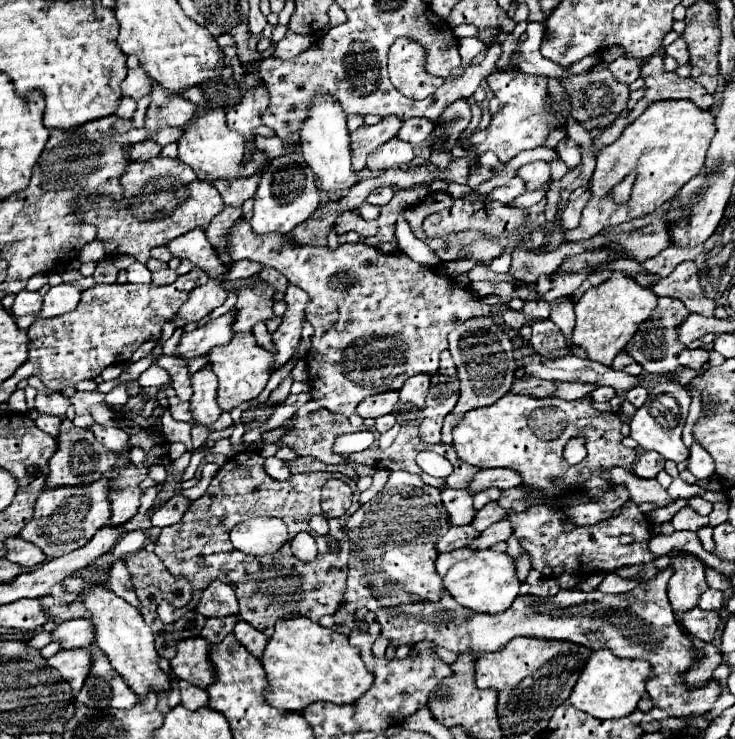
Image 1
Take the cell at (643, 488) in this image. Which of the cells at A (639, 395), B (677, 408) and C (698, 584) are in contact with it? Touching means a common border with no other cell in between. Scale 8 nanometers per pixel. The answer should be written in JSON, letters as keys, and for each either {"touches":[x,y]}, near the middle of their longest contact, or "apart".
{"A":"apart","B":"apart","C":"apart"}

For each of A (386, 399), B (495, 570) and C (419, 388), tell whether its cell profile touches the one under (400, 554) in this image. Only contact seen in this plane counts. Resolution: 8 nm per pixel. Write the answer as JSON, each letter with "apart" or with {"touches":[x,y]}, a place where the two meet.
{"A":"apart","B":{"touches":[471,609]},"C":"apart"}

